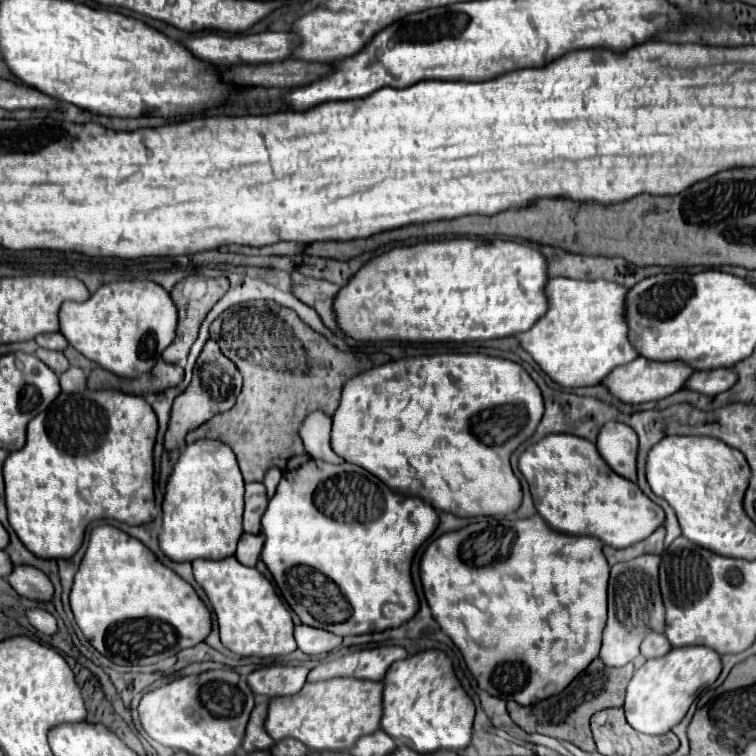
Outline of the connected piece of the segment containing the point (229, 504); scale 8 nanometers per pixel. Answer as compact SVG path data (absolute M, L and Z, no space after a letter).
M212 440L188 444L166 486L160 548L176 562L192 562L196 558L222 560L234 556L236 544L244 532L242 512L244 480L232 450Z

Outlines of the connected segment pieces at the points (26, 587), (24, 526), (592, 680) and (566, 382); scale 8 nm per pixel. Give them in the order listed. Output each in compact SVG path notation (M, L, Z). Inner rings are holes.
M14 566L14 572L8 576L10 586L24 598L34 602L50 602L54 596L54 586L40 570L32 566Z
M84 390L78 394L62 392L48 410L40 412L30 424L28 424L28 440L26 446L18 452L12 452L8 456L8 462L4 464L4 482L6 482L6 508L8 508L8 520L12 528L16 530L18 538L28 546L28 550L40 558L72 558L78 548L82 546L84 532L90 524L90 520L120 520L130 526L140 526L146 522L152 522L154 518L154 444L158 434L158 422L156 414L152 414L152 408L148 402L140 396L124 394L120 390Z
M596 658L580 676L574 678L574 682L564 692L560 692L552 698L546 698L542 702L530 704L530 706L520 706L518 702L510 700L508 714L528 734L536 732L536 734L552 736L558 740L568 740L574 746L578 746L580 750L594 752L596 744L594 744L594 738L590 732L590 716L598 710L624 704L626 686L628 686L632 674L634 674L632 664L622 666L622 668L610 668L600 658Z
M550 278L544 286L548 300L546 314L528 330L514 338L534 358L534 362L560 386L596 386L616 366L638 358L628 342L628 328L624 318L624 294L628 288L596 280L584 282L574 278Z

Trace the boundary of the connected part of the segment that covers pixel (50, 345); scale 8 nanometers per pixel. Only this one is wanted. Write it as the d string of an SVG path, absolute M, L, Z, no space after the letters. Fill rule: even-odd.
M60 332L40 334L40 336L36 338L36 342L38 342L38 346L42 346L42 348L46 348L46 350L58 350L58 352L66 350L66 346L68 346L68 340L66 340Z

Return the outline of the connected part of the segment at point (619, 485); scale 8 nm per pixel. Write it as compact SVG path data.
M550 434L520 456L520 472L528 480L538 514L558 532L594 536L612 548L628 548L646 540L664 522L664 510L638 488L620 478L602 460L596 446L580 436Z

